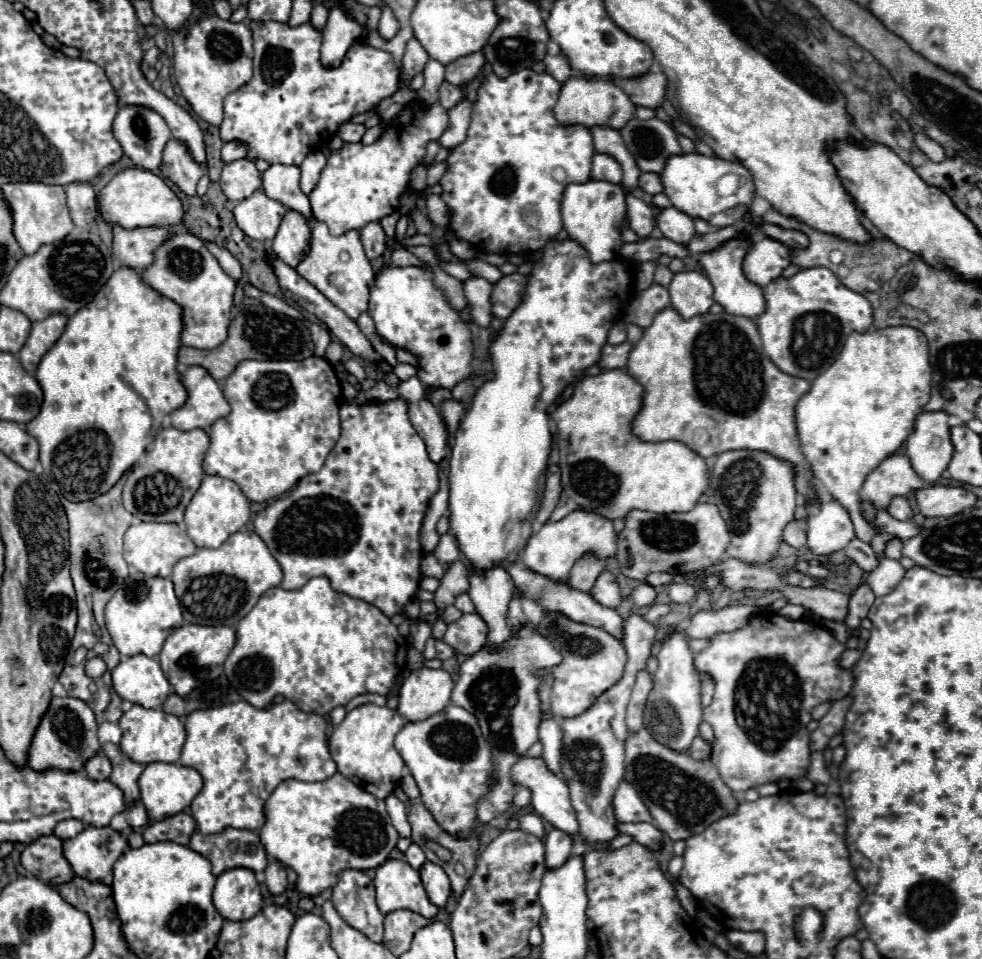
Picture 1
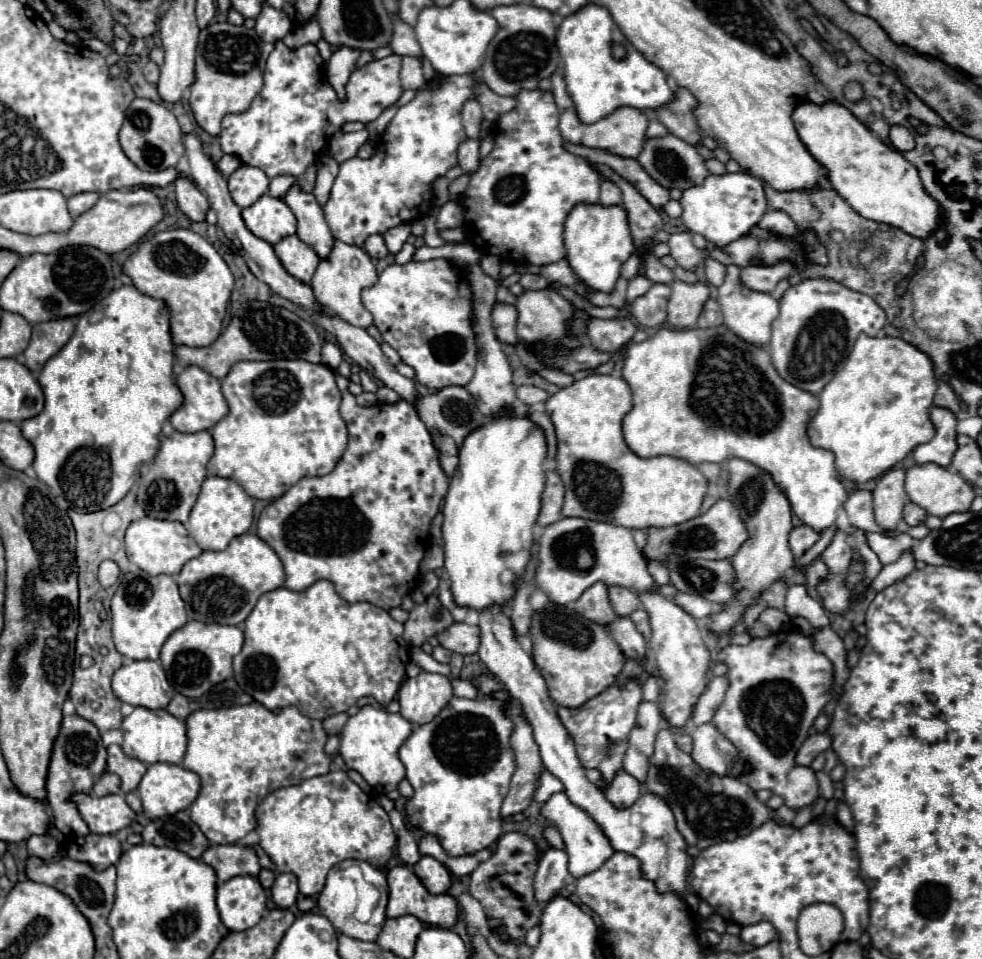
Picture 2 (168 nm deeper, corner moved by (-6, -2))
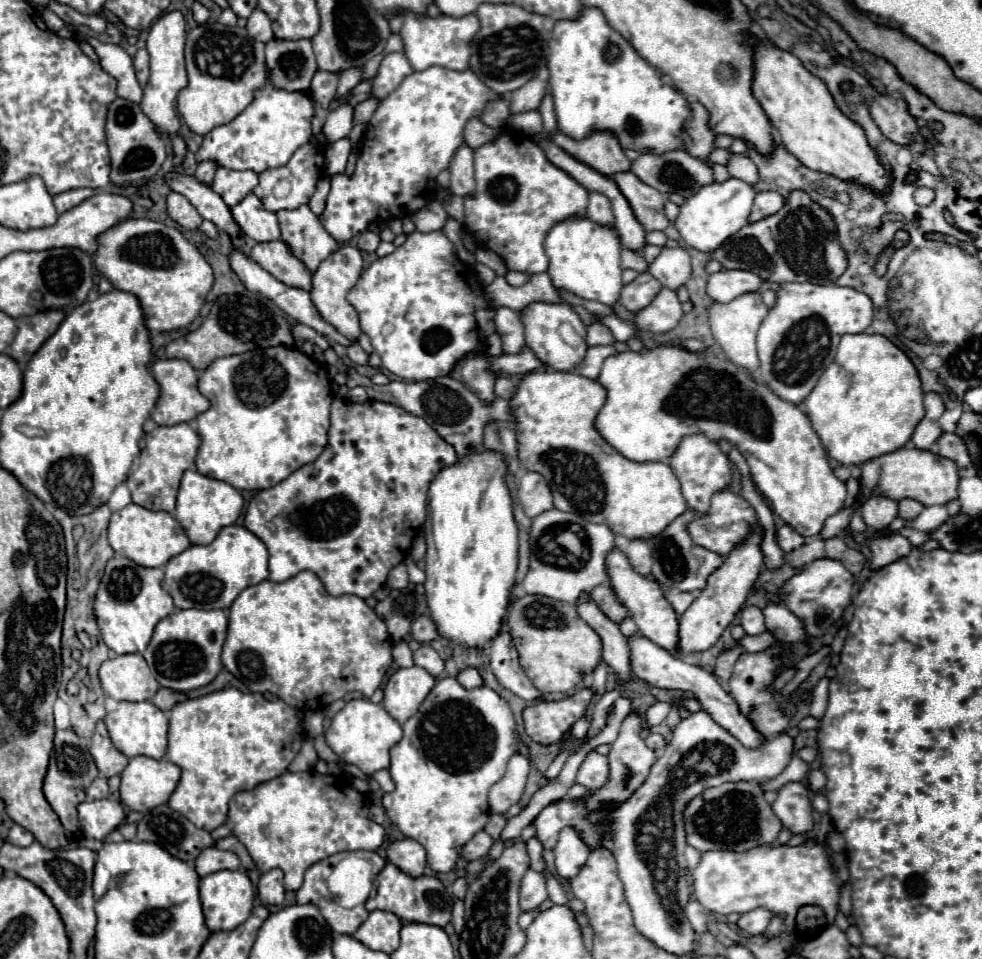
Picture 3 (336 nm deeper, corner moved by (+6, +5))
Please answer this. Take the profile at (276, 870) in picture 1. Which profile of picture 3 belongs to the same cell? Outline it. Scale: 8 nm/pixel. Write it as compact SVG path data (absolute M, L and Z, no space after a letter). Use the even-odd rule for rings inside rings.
M270 869L262 873L258 881L258 897L266 905L282 905L284 901L284 873L280 869Z

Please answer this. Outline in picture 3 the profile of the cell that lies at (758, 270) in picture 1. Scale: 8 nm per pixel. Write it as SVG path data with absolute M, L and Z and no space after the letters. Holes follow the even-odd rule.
M718 271L708 279L708 295L714 301L728 303L742 293L758 291L762 287L762 279L752 271Z

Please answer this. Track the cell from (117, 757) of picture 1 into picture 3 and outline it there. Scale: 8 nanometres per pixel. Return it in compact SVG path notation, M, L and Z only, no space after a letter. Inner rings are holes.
M104 721L98 723L98 727L96 727L94 735L92 735L90 753L92 753L92 757L94 757L94 763L96 763L98 771L100 771L104 777L120 775L120 773L124 771L124 767L128 765L128 757L126 757L124 753L120 753L120 751L112 745Z

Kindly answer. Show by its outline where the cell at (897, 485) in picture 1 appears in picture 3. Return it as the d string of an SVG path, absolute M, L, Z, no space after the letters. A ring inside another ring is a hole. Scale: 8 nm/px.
M876 495L876 497L868 497L862 505L862 519L866 521L866 525L870 529L884 529L892 523L892 519L898 513L898 503L884 497L884 495Z

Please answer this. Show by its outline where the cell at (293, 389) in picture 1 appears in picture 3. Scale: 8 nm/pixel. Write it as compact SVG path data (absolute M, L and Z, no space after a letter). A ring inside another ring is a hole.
M296 347L256 349L244 355L216 359L198 379L200 393L210 401L210 409L196 417L196 429L202 445L196 455L196 467L202 475L230 483L236 489L268 489L284 481L292 471L314 463L326 443L330 427L330 403L334 393L324 367L300 353Z

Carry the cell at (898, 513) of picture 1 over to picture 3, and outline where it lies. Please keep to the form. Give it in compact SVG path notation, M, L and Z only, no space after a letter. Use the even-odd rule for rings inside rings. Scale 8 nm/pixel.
M900 499L898 501L898 517L902 517L902 519L914 519L914 517L918 517L918 513L924 509L924 505L922 503L918 503L918 501L914 501L914 499Z

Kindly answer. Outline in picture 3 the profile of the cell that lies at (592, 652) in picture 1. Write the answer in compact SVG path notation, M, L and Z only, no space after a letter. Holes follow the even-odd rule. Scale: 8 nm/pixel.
M524 595L508 609L508 629L520 655L520 665L542 695L572 693L600 663L602 641L588 627L570 603L560 603L542 595Z

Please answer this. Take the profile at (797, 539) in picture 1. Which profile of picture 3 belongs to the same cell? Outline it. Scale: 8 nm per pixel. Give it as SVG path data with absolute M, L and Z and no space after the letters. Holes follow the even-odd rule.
M784 525L776 531L776 541L778 541L778 545L784 553L790 553L790 551L798 549L804 543L804 537L800 533L796 533L792 527Z

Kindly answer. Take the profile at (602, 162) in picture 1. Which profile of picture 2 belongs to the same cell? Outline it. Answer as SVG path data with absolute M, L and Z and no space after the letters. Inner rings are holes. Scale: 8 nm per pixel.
M602 180L600 186L600 204L602 206L622 206L622 192L616 184Z

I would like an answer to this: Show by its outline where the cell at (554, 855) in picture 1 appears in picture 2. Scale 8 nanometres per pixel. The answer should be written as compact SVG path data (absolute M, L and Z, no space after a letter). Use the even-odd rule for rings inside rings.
M548 848L548 852L540 858L538 870L534 876L534 894L538 904L548 904L554 896L576 880L568 871L568 856L564 850Z

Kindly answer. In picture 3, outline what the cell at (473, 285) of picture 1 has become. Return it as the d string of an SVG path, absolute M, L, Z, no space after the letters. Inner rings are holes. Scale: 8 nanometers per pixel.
M496 307L492 321L496 325L496 333L502 337L504 353L518 353L524 347L524 329L520 315L508 307Z

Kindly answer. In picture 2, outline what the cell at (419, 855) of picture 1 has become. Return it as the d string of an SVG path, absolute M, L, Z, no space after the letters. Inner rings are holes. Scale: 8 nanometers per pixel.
M392 810L388 816L390 816L390 824L392 824L392 828L394 828L396 836L398 836L398 856L400 856L408 866L416 864L416 862L420 860L418 844L416 844L414 836L410 834L410 830L406 828L402 814L400 814L398 810Z

